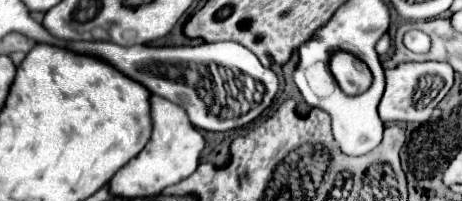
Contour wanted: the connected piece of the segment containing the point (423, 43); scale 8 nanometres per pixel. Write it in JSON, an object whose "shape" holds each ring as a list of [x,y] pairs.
{"shape":[[[410,30],[404,36],[404,44],[412,52],[424,52],[430,48],[430,38],[426,38],[426,34],[422,34],[418,30]]]}

